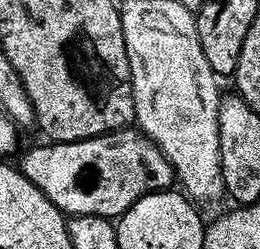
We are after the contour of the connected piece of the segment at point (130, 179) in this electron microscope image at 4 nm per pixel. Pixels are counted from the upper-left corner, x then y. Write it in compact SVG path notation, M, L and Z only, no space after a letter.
M136 126L117 128L114 132L65 144L44 142L41 148L26 149L18 167L55 208L68 216L118 218L145 193L168 190L174 184L170 161Z

